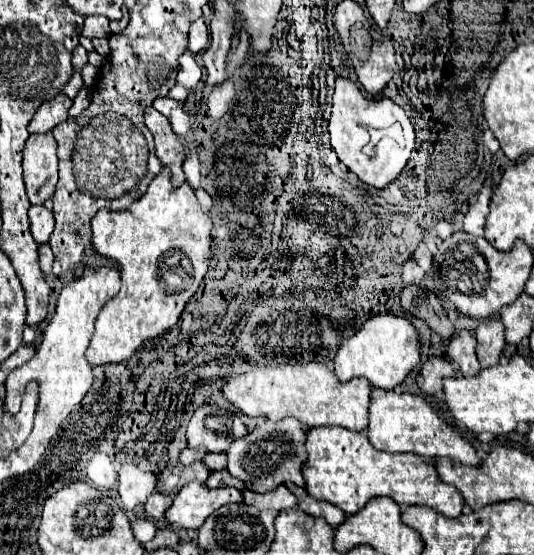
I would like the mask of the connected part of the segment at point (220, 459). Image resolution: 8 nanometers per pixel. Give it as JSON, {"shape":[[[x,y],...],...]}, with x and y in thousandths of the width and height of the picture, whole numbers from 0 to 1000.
{"shape":[[[390,816],[390,820],[382,823],[382,834],[386,834],[397,849],[423,845],[423,816]]]}

